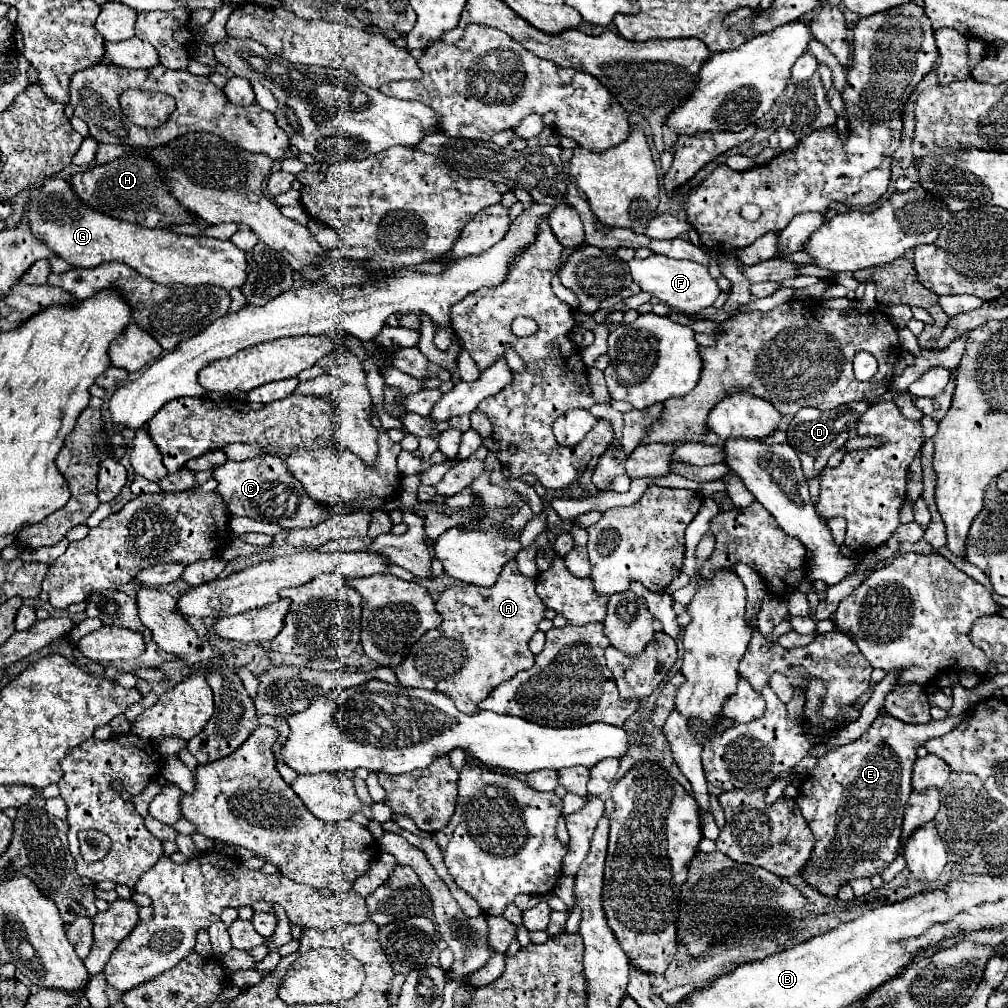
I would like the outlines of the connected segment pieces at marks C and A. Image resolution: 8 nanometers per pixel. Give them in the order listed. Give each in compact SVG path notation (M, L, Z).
M258 455L246 461L226 461L224 465L214 469L212 477L218 481L216 491L220 493L232 515L250 517L256 521L278 521L282 529L316 527L332 515L328 513L330 507L318 505L314 499L308 499L308 493L304 493L304 487L290 473L284 459L274 455Z
M516 561L504 567L496 585L490 589L476 585L446 587L436 609L442 615L442 625L424 633L404 663L390 667L400 685L440 691L454 701L458 711L474 715L478 711L476 705L496 685L534 665L528 641L538 631L546 605L534 591L534 579L524 577Z

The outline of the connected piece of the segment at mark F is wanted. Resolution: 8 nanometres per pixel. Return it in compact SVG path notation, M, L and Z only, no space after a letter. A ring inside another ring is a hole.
M650 255L646 259L632 259L630 261L630 273L642 291L652 293L662 303L666 303L666 305L670 305L670 307L674 307L686 315L700 313L702 309L712 307L716 297L720 295L718 283L710 275L708 267L700 265L696 261L672 259L672 257L664 257L664 255Z

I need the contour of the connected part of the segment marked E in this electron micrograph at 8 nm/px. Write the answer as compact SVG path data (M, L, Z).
M882 713L872 727L854 743L829 750L818 757L816 767L802 779L796 805L814 833L814 849L800 877L826 897L836 897L842 885L858 877L882 873L902 847L902 817L912 785L916 749L932 737L942 737L958 723L964 713L930 721L926 725L900 723Z

